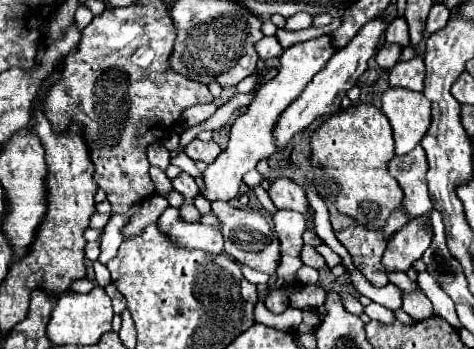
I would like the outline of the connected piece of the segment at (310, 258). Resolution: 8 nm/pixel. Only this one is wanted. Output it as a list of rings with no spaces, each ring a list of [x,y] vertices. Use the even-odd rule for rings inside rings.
[[[304,245],[304,247],[302,247],[302,263],[304,263],[304,265],[310,265],[310,267],[314,267],[314,269],[320,269],[320,267],[326,265],[324,257],[322,257],[314,247],[310,247],[310,245]]]

